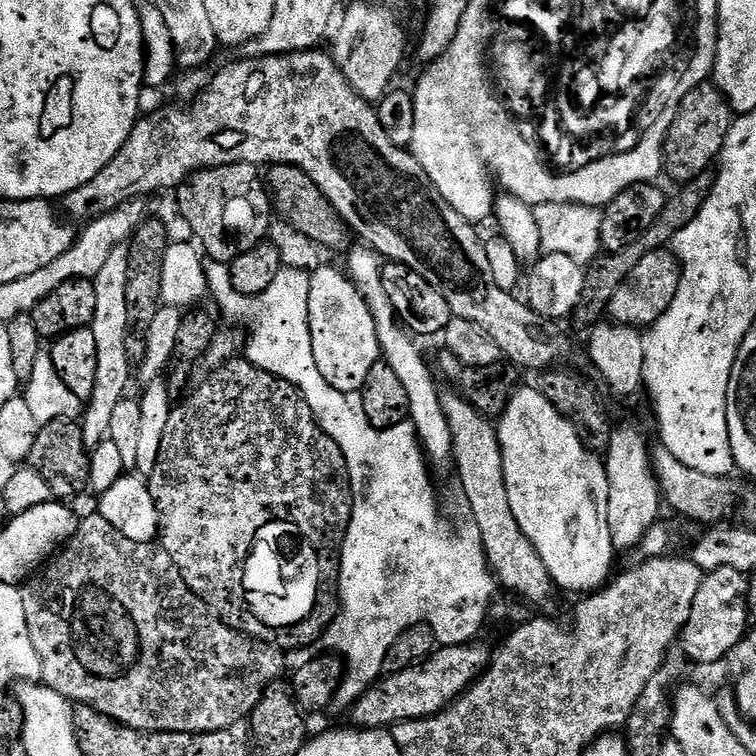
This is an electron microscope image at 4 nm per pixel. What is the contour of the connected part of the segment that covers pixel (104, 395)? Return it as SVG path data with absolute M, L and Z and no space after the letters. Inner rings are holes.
M121 246L110 254L106 266L98 270L92 280L95 295L94 318L90 325L94 334L94 343L98 346L98 382L94 394L86 402L82 412L84 441L88 449L97 448L103 440L109 439L110 422L117 405L126 399L128 379L134 376L133 361L128 359L128 311L126 310L126 278L128 277L128 249Z

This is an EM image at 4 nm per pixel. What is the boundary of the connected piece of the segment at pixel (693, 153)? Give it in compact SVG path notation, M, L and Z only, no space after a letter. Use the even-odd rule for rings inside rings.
M715 83L699 84L690 94L679 97L680 105L674 108L676 117L664 143L664 172L677 185L695 182L705 175L708 167L717 163L724 149L726 134L732 129L734 113L728 100Z

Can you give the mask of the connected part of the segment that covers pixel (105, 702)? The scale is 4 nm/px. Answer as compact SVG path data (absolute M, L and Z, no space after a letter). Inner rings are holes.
M98 514L84 516L72 539L64 545L62 551L37 575L23 585L22 599L25 602L26 624L29 627L30 639L41 659L43 683L53 688L58 694L75 702L77 705L92 708L104 716L109 716L119 724L130 726L143 732L213 732L226 730L226 726L234 726L234 722L248 720L254 706L262 698L266 686L281 679L284 668L285 653L267 640L255 640L242 632L236 632L219 620L203 602L186 586L178 566L174 566L174 558L161 548L159 543L130 542L126 534L114 530L106 518Z

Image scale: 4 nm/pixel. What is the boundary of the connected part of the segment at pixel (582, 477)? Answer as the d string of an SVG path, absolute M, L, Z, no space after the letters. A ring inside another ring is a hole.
M535 387L522 388L513 391L496 429L510 510L514 510L518 526L522 526L522 534L530 538L542 562L546 562L557 589L595 594L613 575L614 549L606 518L610 498L608 469L541 392Z

